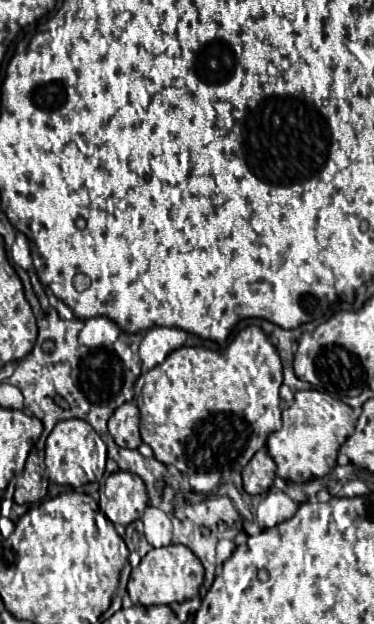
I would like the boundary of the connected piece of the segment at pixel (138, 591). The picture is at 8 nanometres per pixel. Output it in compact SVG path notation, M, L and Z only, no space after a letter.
M171 544L163 548L153 548L141 560L137 568L133 568L127 584L128 595L133 604L153 606L153 604L171 604L185 602L199 594L199 586L203 584L203 566L199 558L183 544Z

